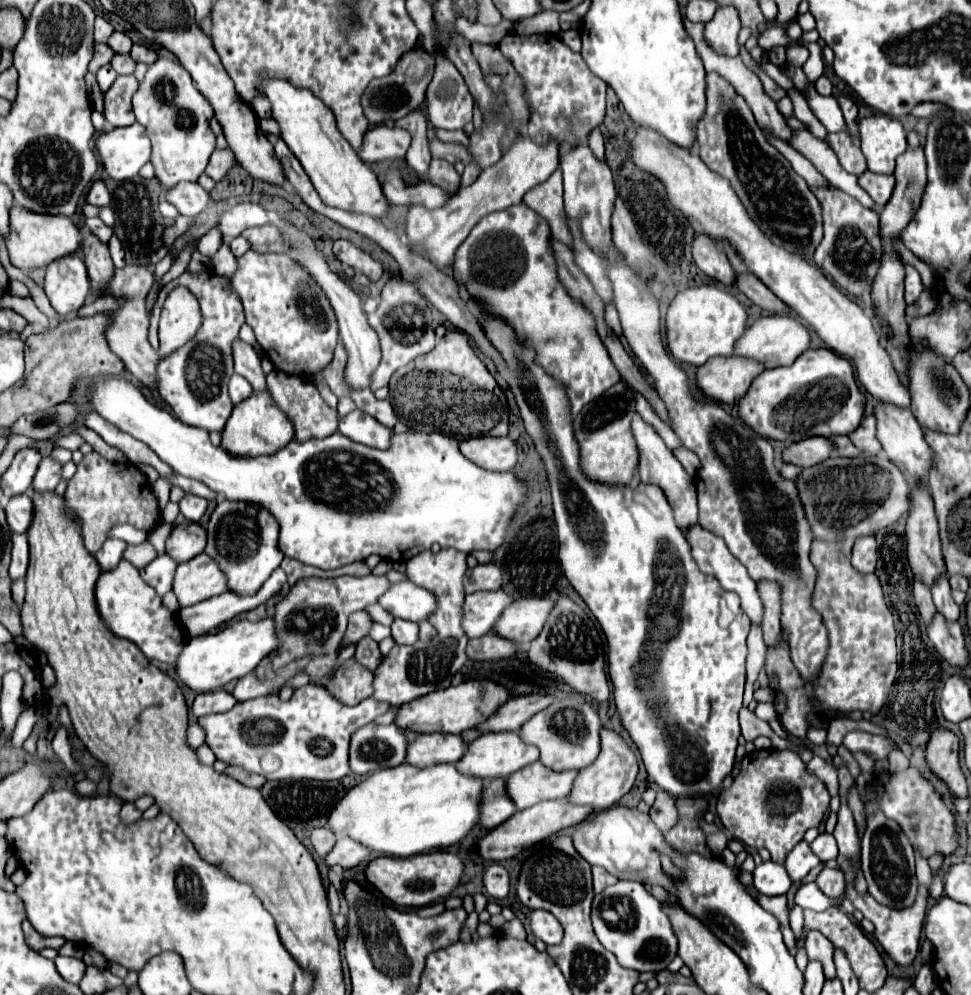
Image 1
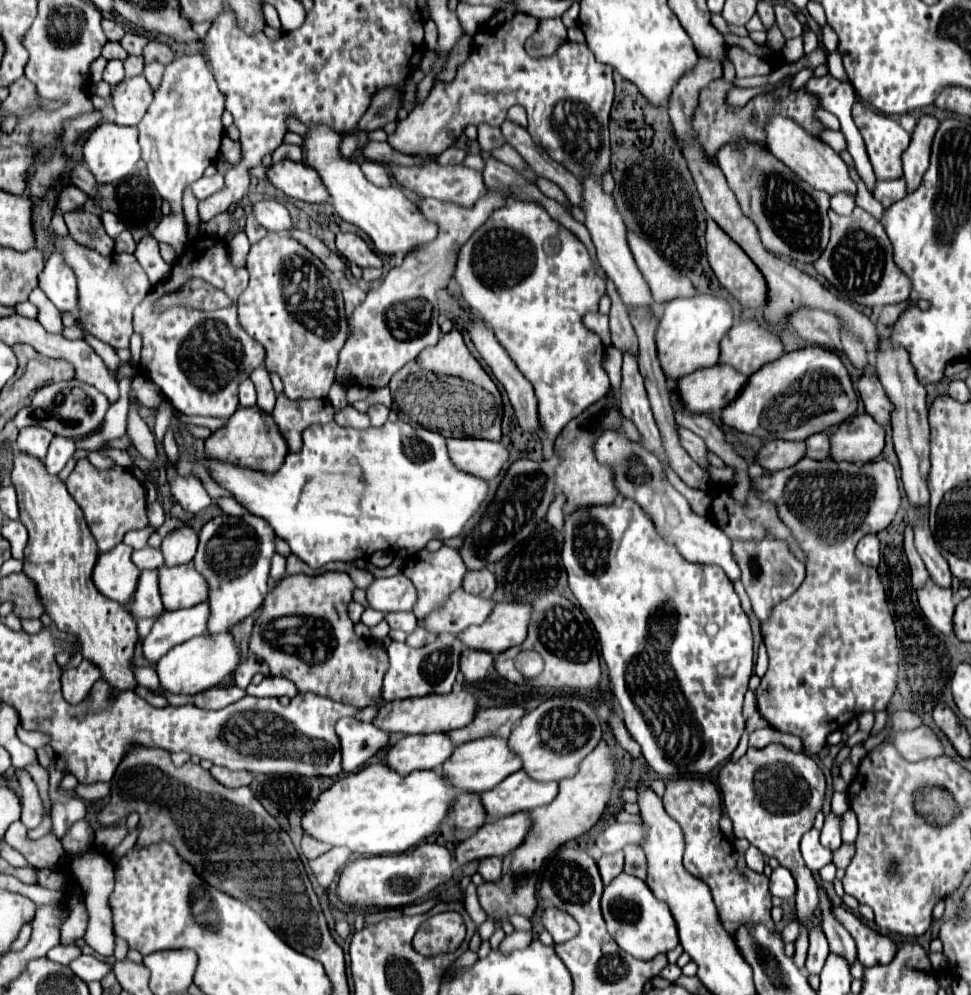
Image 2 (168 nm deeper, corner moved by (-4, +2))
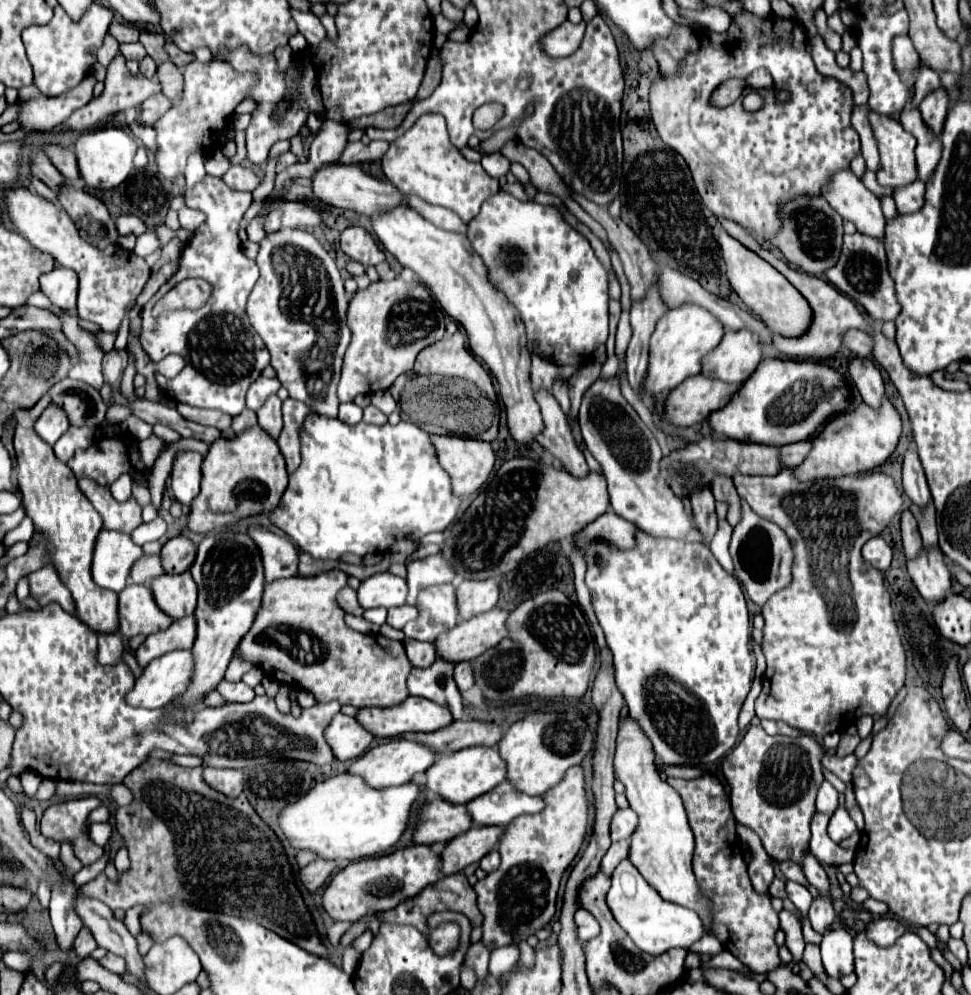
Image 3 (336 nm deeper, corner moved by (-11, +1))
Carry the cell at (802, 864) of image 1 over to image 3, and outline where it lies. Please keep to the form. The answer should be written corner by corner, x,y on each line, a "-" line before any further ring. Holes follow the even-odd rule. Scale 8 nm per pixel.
815,813
811,819
811,853
821,861
829,865
841,865
841,863
852,863
855,856
855,849
841,849
831,837
827,835
827,813

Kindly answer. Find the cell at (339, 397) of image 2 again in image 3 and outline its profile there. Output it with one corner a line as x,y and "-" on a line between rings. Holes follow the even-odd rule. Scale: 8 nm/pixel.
401,277
391,281
377,281
365,289
357,289
347,307
347,325
351,329
351,343
343,361
343,373
337,389
339,401
353,401
359,393
369,395
385,391
393,381
413,369
415,357
427,345
445,335
445,319
441,319
439,305
409,305
409,299
431,303
427,289
409,289

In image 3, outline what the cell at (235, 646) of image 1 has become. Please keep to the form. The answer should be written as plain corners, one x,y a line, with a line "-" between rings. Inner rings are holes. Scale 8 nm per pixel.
171,651
151,661
143,673
135,679
135,687
127,693
131,707
159,709
171,703
177,695
187,689
193,675
191,651

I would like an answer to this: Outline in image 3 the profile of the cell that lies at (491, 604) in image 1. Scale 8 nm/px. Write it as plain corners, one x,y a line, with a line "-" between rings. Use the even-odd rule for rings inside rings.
451,583
427,587
427,591
421,591
417,599
417,609
419,617
403,627
403,633
411,639
435,641
439,633
453,629
459,621
455,589

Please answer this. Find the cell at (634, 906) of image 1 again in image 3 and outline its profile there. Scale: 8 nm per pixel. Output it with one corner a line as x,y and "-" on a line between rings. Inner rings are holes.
623,859
623,863
619,863
619,867
615,867
611,875
607,905
615,921
627,931
633,943
651,955
661,955
671,947
689,949
705,933
703,921
695,911
661,899
661,895
639,875
629,859

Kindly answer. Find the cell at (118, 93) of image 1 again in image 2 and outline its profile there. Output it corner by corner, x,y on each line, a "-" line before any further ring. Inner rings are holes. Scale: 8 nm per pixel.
144,76
124,78
112,90
112,106
116,110
116,124
138,126
146,108
152,102
152,88

